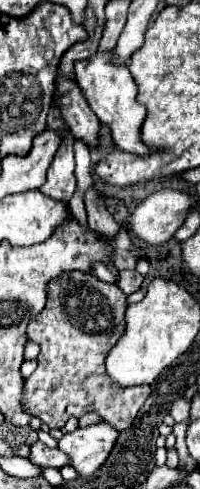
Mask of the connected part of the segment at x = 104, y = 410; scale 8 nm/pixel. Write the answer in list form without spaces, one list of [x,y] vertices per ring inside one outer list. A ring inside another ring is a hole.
[[[68,271],[62,273],[58,279],[52,279],[50,287],[46,287],[46,293],[48,293],[48,301],[44,311],[38,313],[30,321],[30,327],[26,329],[28,339],[40,345],[38,369],[24,383],[26,409],[32,415],[40,417],[48,427],[62,427],[70,415],[82,417],[90,411],[96,411],[106,423],[114,425],[116,431],[128,429],[136,413],[144,405],[146,397],[151,394],[152,388],[150,385],[120,387],[112,383],[112,379],[106,375],[104,369],[104,357],[114,347],[118,335],[122,335],[124,329],[124,311],[128,307],[126,295],[120,291],[118,285],[104,283],[92,273],[82,273],[82,271]]]

